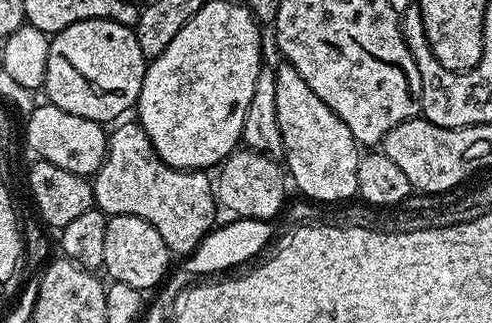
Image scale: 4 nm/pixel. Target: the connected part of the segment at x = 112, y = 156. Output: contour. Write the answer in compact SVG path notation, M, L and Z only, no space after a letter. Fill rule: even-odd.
M121 124L109 133L106 157L92 177L96 207L107 217L144 218L144 222L156 226L175 257L189 257L216 224L216 188L211 177L209 180L202 170L168 166L154 155L152 142L141 124Z

